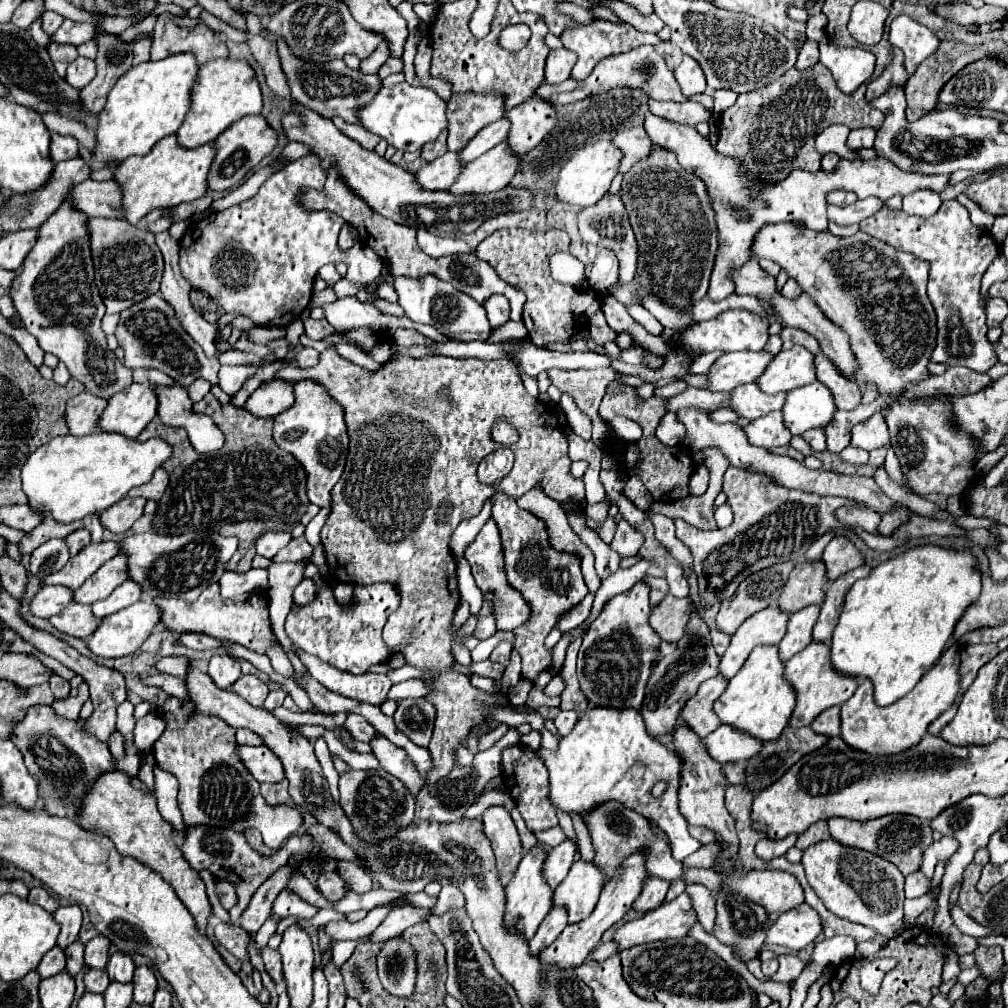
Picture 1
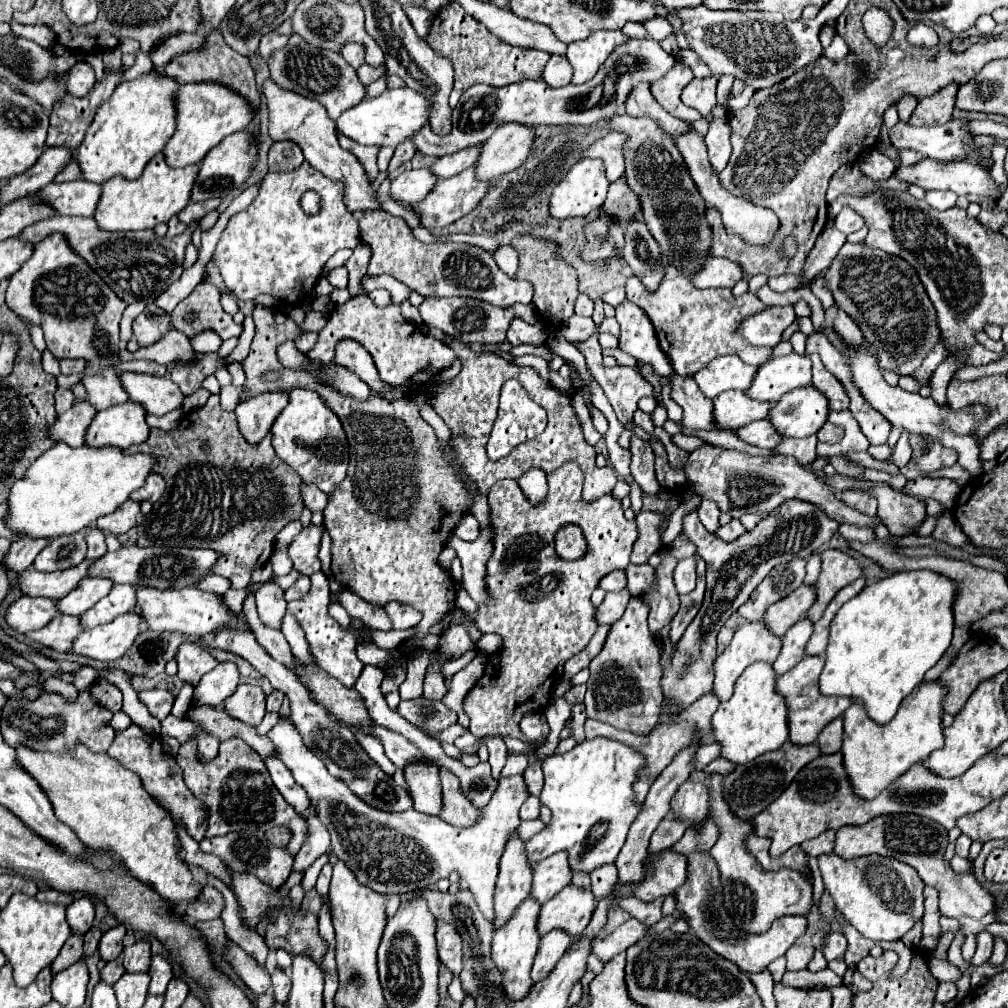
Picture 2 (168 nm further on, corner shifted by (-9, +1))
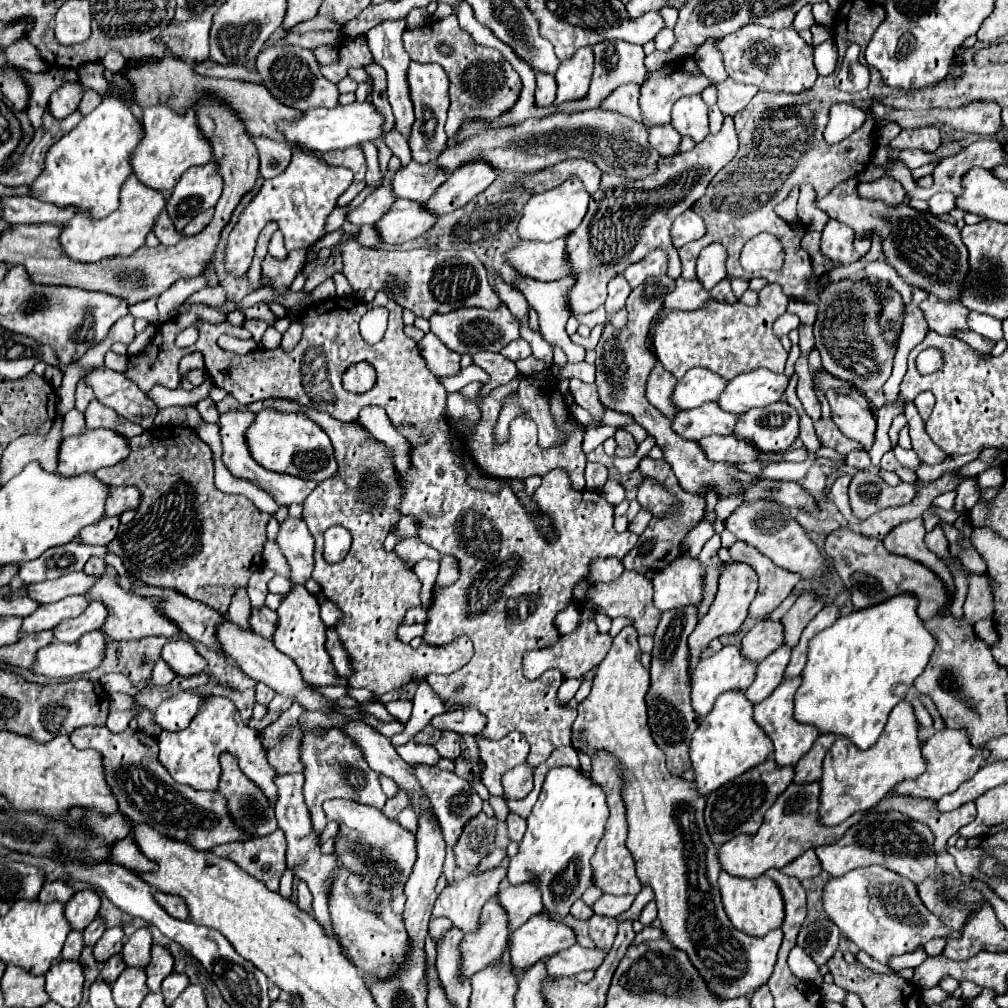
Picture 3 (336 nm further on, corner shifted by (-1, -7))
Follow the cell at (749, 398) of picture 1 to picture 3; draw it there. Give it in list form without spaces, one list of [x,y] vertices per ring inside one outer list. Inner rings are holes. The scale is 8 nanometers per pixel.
[[[706,402],[698,408],[676,412],[672,418],[672,428],[678,436],[684,440],[700,440],[718,432],[730,432],[732,424],[736,424],[736,416],[730,412],[724,412],[722,408],[716,408],[714,402]]]

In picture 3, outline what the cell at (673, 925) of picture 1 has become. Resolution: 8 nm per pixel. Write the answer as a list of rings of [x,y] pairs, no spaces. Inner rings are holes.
[[[578,944],[546,960],[546,972],[550,978],[576,976],[582,970],[596,970],[604,960],[604,952],[596,948],[582,948]]]

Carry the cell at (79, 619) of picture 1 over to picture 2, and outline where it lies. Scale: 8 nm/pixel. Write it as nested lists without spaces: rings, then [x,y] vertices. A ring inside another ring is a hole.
[[[58,614],[52,618],[52,622],[40,630],[34,630],[34,632],[28,632],[26,636],[36,640],[36,642],[42,642],[54,650],[68,650],[72,648],[74,640],[84,632],[82,628],[82,622],[80,622],[80,616],[70,616],[70,614]]]

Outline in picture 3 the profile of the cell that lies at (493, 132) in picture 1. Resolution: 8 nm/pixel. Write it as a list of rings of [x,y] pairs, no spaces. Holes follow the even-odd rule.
[[[410,162],[390,176],[392,192],[396,198],[406,198],[412,202],[424,202],[436,188],[446,180],[446,172],[436,172],[436,168],[428,168],[422,164]]]

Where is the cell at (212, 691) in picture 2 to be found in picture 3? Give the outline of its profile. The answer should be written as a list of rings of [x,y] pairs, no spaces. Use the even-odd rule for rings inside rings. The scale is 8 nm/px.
[[[180,692],[172,698],[164,700],[152,714],[152,720],[156,726],[160,726],[166,732],[178,732],[184,726],[188,726],[188,720],[196,714],[196,708],[200,706],[202,696],[194,692]]]

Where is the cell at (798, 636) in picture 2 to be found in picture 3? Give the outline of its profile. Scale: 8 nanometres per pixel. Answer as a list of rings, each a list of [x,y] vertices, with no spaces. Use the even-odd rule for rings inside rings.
[[[782,646],[782,648],[778,648],[776,652],[772,652],[768,658],[764,658],[756,666],[756,680],[744,692],[744,696],[752,704],[758,704],[764,698],[768,698],[768,694],[772,694],[774,688],[784,680],[784,670],[788,666],[790,652],[792,652],[792,648]]]

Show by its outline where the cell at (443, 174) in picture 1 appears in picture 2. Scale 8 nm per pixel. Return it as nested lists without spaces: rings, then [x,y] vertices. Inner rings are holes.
[[[418,168],[418,170],[408,170],[398,174],[392,180],[392,188],[390,188],[390,196],[396,202],[406,202],[406,204],[414,204],[424,200],[424,196],[428,196],[428,192],[432,192],[432,188],[438,184],[438,176],[428,168]]]

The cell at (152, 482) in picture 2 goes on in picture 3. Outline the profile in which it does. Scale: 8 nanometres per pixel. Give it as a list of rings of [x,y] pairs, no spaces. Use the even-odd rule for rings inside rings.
[[[112,486],[104,506],[104,516],[120,516],[126,510],[134,510],[140,504],[138,488],[132,486]]]

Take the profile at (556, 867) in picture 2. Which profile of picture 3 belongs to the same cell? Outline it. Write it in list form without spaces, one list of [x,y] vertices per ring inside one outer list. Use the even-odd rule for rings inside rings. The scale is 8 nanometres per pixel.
[[[532,884],[500,888],[494,898],[504,908],[510,930],[520,928],[530,916],[542,912],[540,892],[536,892],[536,888],[532,888]]]

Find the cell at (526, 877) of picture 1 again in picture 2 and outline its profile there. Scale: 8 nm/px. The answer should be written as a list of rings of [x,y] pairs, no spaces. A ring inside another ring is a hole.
[[[528,896],[512,914],[512,920],[508,920],[508,924],[504,924],[502,928],[498,928],[494,932],[494,942],[492,942],[492,958],[494,964],[500,968],[502,972],[502,986],[504,992],[510,1000],[520,1000],[528,994],[530,986],[532,986],[532,978],[530,978],[530,968],[532,968],[532,960],[536,956],[538,950],[538,942],[540,942],[540,934],[538,934],[538,914],[540,914],[540,904],[534,896]]]

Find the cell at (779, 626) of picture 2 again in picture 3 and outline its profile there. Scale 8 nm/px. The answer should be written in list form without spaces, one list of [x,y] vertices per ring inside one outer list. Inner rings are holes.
[[[762,620],[742,638],[742,654],[750,662],[762,662],[768,654],[780,648],[784,642],[784,632],[780,622]]]

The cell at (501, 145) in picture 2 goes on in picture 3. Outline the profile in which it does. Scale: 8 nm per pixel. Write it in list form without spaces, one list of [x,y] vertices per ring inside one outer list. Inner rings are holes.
[[[484,162],[466,164],[446,178],[446,182],[434,192],[424,208],[434,216],[450,214],[482,194],[496,180],[496,174],[498,172],[494,168],[488,168]]]

